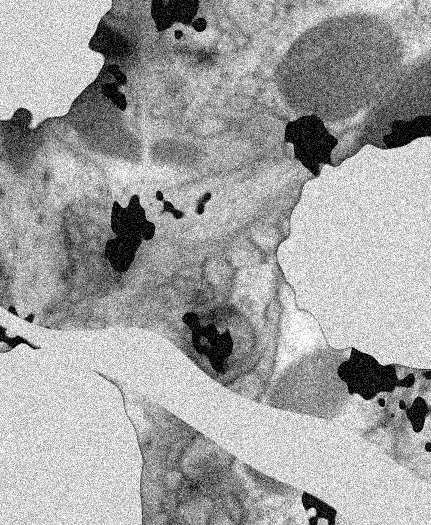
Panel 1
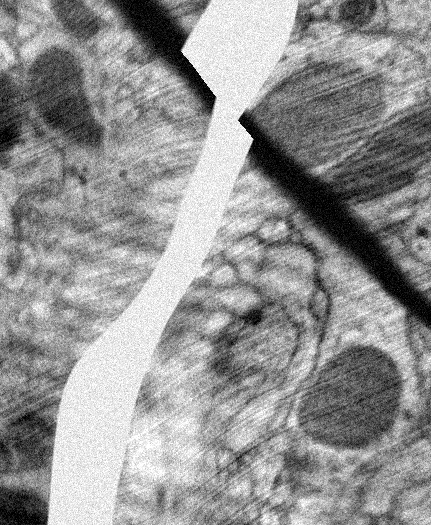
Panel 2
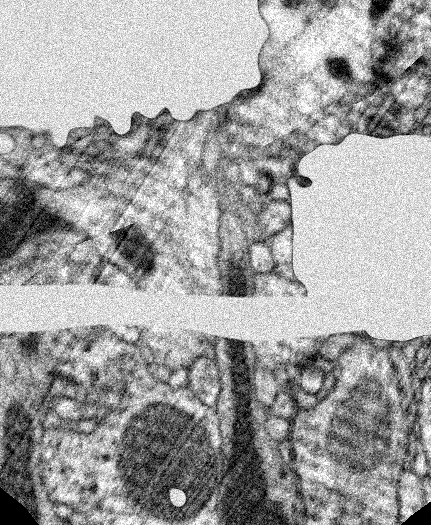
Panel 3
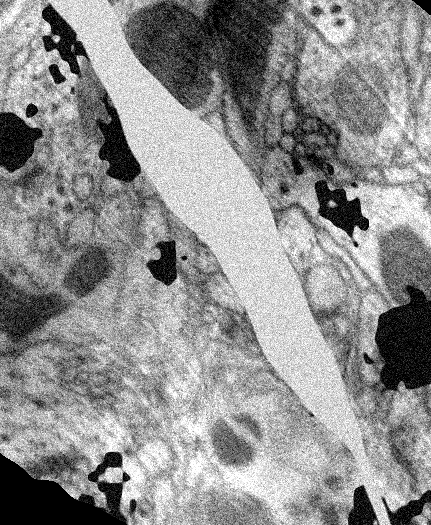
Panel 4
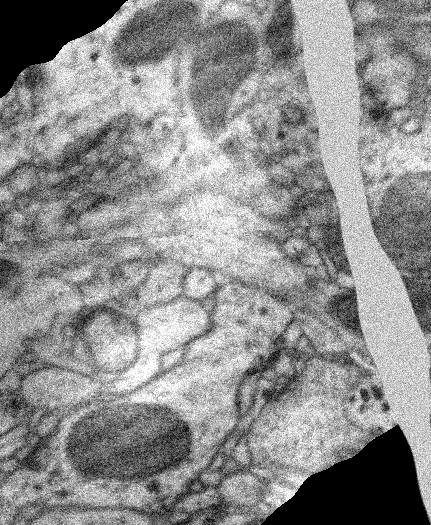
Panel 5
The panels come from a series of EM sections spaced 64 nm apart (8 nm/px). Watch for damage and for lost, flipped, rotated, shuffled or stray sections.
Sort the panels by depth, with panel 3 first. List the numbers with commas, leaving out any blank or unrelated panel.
3, 4, 1, 5, 2

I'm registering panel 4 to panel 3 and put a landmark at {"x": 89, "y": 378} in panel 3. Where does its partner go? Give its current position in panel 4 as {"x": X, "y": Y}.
{"x": 54, "y": 173}

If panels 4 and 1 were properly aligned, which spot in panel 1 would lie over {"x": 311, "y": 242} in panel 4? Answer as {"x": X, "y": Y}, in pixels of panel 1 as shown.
{"x": 261, "y": 301}

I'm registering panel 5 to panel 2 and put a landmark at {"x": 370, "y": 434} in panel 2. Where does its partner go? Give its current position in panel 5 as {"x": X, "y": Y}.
{"x": 106, "y": 475}

